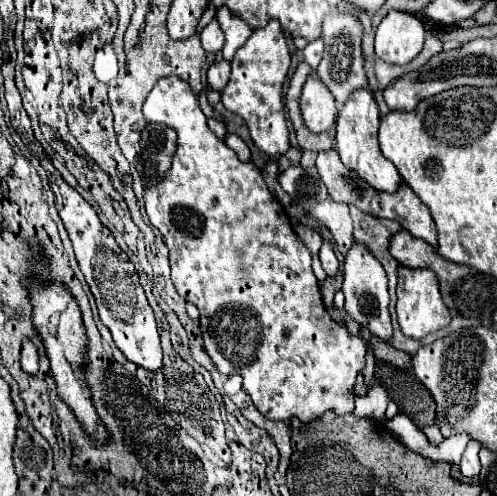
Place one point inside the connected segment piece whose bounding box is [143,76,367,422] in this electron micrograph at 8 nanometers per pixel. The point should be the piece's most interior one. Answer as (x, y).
(232, 251)

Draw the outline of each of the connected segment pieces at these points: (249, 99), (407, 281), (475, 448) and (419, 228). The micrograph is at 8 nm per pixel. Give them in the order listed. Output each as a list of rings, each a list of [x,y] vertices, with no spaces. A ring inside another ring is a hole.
[[[271,18],[267,26],[255,28],[249,40],[235,52],[235,58],[231,60],[231,80],[221,92],[223,106],[245,120],[255,146],[265,154],[285,154],[291,148],[283,102],[283,82],[287,78],[289,64],[291,54],[281,26],[275,18]]]
[[[399,266],[399,280],[397,280],[397,316],[399,324],[405,336],[411,336],[415,340],[425,338],[431,332],[437,332],[439,328],[445,328],[451,320],[451,314],[447,306],[443,306],[441,294],[439,294],[439,284],[435,274],[427,268],[411,270],[405,266]]]
[[[471,440],[463,452],[463,458],[461,458],[461,464],[459,464],[459,470],[463,476],[477,476],[479,474],[479,442]]]
[[[327,150],[327,152],[319,152],[317,156],[317,170],[321,180],[325,182],[325,186],[329,188],[329,196],[335,202],[343,202],[343,204],[353,204],[359,210],[375,216],[375,218],[389,218],[399,222],[407,232],[411,232],[415,238],[423,238],[425,242],[429,242],[433,248],[437,248],[437,228],[435,222],[431,218],[431,212],[427,210],[427,206],[417,198],[417,194],[413,194],[413,190],[403,182],[399,186],[399,190],[395,194],[383,194],[379,190],[371,190],[363,180],[355,178],[355,174],[351,174],[351,170],[347,170],[343,166],[343,162],[339,162],[339,154],[335,150]]]

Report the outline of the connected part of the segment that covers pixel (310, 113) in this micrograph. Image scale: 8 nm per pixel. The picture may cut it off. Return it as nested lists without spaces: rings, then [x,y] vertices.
[[[311,74],[305,82],[299,104],[303,122],[311,132],[319,134],[331,130],[337,116],[335,98],[331,98],[331,92],[323,86],[323,82],[319,82],[319,78],[315,78],[315,74]]]

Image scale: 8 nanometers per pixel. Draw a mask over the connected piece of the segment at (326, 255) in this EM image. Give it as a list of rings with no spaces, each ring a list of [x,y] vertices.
[[[325,240],[323,242],[323,246],[321,246],[321,250],[319,250],[319,260],[321,260],[321,266],[323,266],[323,270],[327,272],[327,276],[335,276],[337,274],[337,270],[339,270],[339,260],[337,260],[337,256],[335,256],[335,252],[333,252],[333,246]]]

